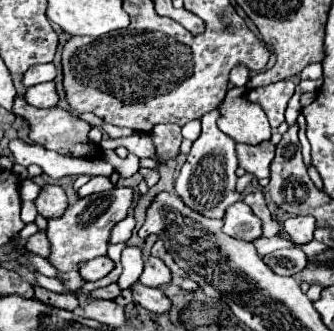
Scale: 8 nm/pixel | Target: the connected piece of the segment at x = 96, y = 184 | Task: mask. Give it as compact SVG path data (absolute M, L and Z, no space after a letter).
M93 176L85 186L79 188L79 196L83 198L83 196L91 196L95 192L105 192L105 190L111 190L111 188L113 188L113 184L111 184L109 178L105 178L105 176Z

